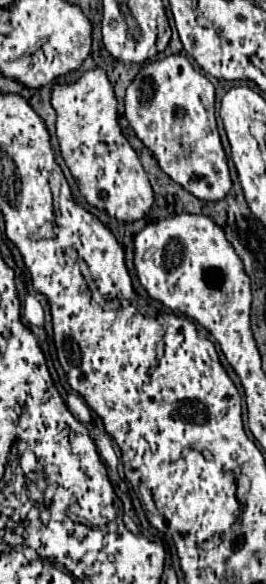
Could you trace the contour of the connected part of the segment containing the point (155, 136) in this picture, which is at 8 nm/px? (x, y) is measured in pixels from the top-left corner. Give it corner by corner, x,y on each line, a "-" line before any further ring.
169,54
153,62
145,62
127,88
125,116
137,138
155,154
161,170
169,174
173,182
181,184
187,192
207,202
217,202
225,198
225,194
231,190
231,176
227,166
227,154
217,132
215,86
207,80
205,74
197,72
185,56

